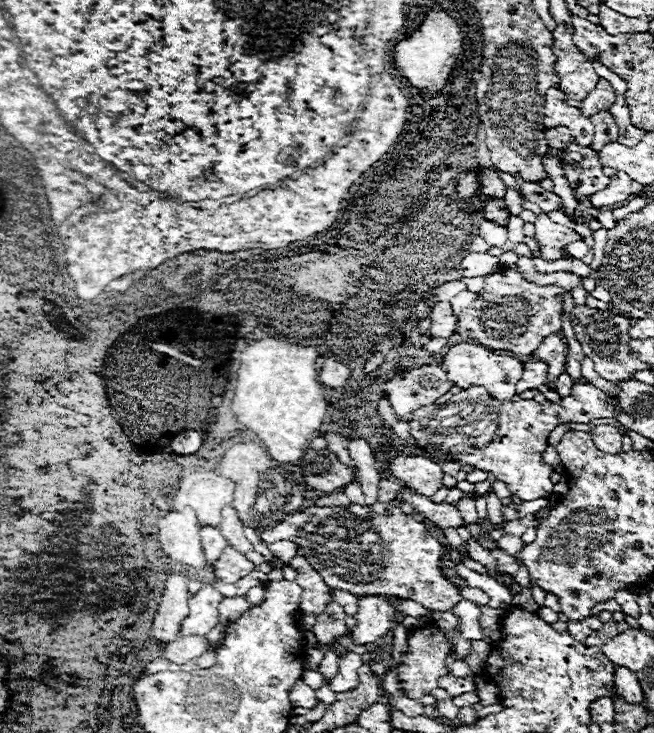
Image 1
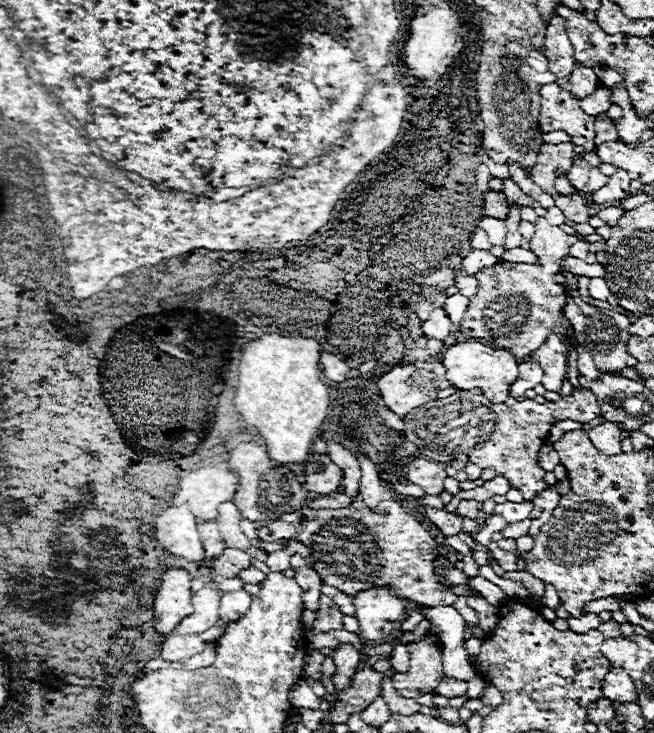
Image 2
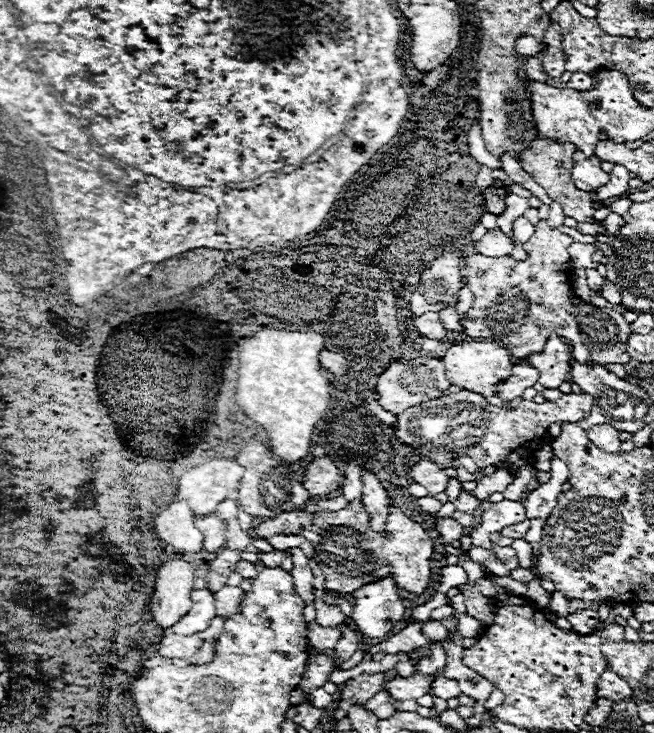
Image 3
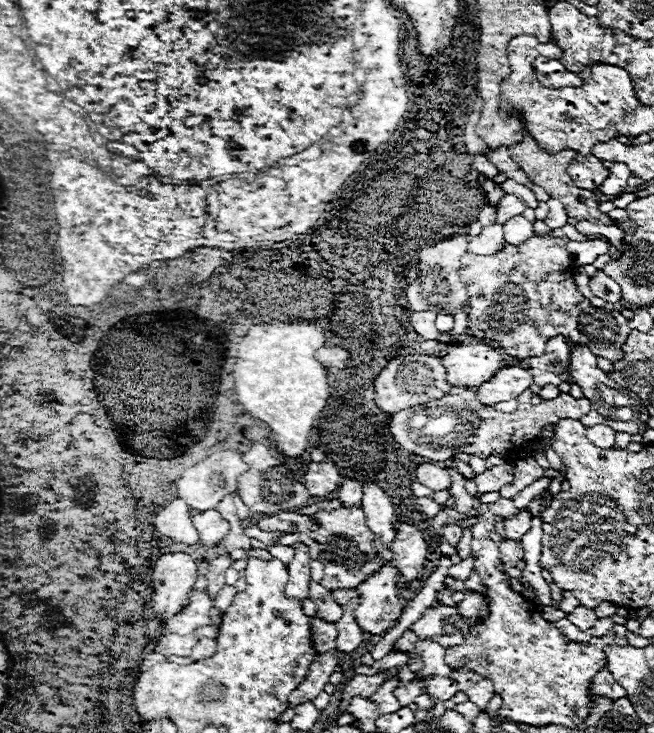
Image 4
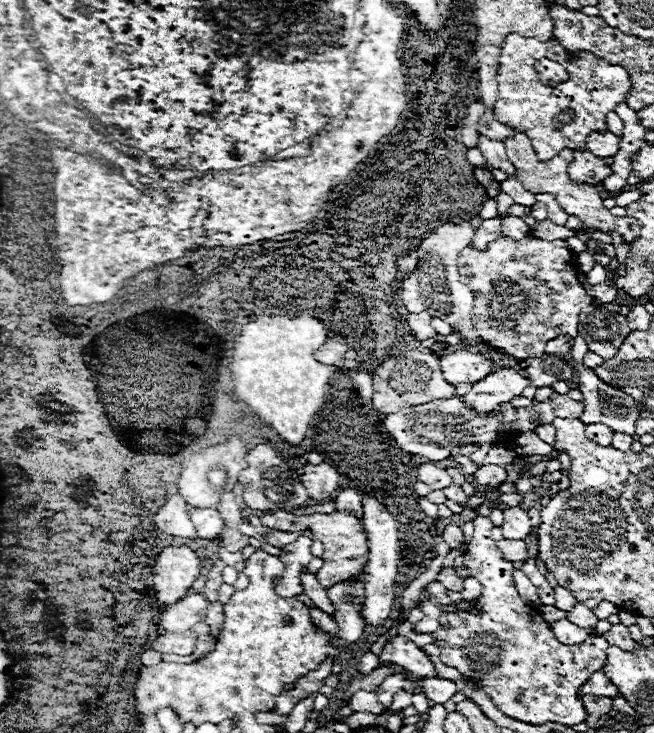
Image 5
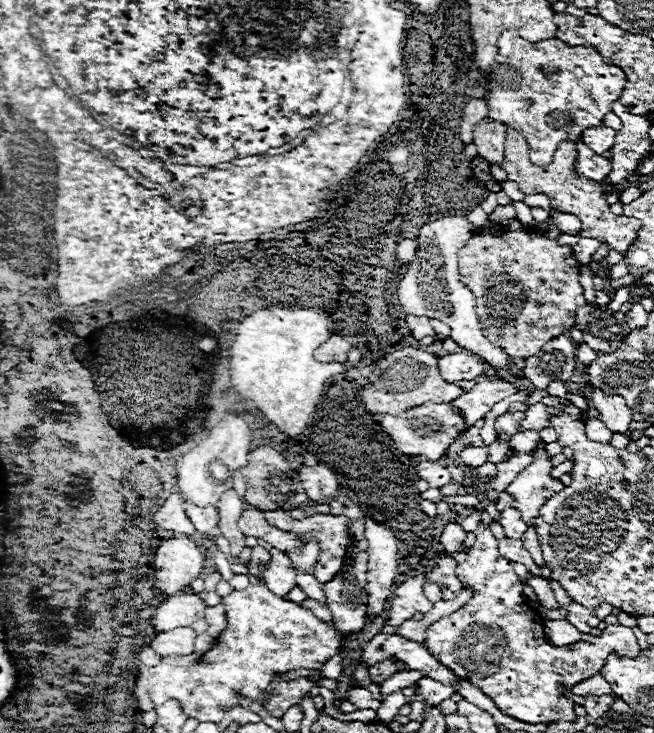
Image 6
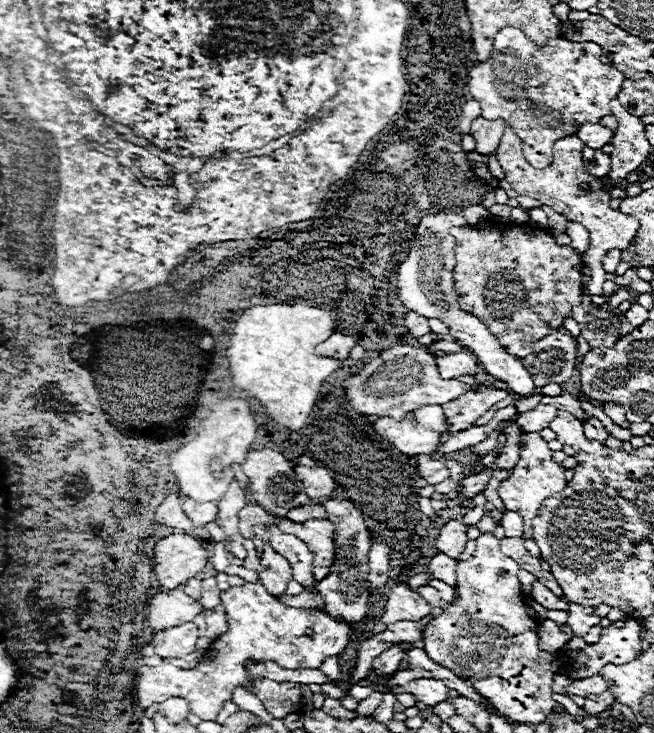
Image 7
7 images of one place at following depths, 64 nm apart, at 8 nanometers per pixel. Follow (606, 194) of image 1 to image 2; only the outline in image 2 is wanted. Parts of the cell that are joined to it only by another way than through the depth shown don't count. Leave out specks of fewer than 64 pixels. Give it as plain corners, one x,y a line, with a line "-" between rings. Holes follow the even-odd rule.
618,168
616,174
610,176
610,182
592,194
592,200
596,204
608,204
608,202
626,200
628,196
630,196
630,176
628,172

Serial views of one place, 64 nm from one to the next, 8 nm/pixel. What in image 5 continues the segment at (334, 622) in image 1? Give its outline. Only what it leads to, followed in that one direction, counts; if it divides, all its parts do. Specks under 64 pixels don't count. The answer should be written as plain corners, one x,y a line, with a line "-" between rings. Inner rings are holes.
310,572
304,574
304,576
302,576
302,586
304,586
304,594
314,602
316,608
320,608
322,612
326,612
326,614
330,614
330,616
336,614
336,608
334,608
334,604
330,602
328,592
320,586
320,582
316,580
314,574
310,574

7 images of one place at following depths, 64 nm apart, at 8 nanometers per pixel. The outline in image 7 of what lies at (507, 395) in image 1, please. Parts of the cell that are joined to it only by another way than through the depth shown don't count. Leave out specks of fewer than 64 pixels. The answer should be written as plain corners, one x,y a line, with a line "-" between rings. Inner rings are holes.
466,350
436,356
436,362
438,362
440,376
444,380
452,380
452,378
460,378
460,376
476,376
480,372
478,358

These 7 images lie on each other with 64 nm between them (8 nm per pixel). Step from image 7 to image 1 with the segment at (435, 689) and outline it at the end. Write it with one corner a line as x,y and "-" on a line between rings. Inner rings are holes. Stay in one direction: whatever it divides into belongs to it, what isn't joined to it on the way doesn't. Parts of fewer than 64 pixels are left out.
448,674
448,676
440,678
440,688
444,688
454,698
454,696
460,696
464,692
474,692
476,690
476,684
474,684
474,678
472,676
458,678
454,674

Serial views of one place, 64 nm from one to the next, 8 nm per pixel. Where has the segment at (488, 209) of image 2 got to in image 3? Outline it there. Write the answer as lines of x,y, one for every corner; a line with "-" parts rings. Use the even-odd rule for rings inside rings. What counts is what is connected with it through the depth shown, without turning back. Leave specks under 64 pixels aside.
494,186
486,188
486,190
484,190
486,212
490,212
490,214
494,214
494,216
498,216
498,214
500,214
500,212
506,208
506,204
504,204
504,198
506,198
506,192
504,192
504,188
494,188

